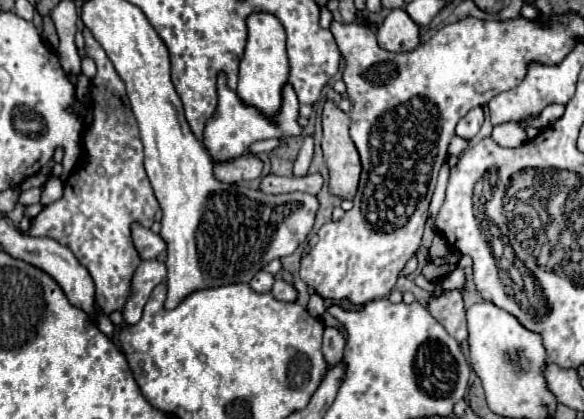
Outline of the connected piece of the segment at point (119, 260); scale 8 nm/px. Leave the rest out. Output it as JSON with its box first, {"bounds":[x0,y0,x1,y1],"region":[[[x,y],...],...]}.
{"bounds":[29,29,159,315],"region":[[[83,29],[83,37],[85,53],[97,63],[97,75],[91,81],[93,123],[85,127],[83,135],[83,147],[89,163],[69,175],[65,181],[65,195],[59,201],[43,207],[43,211],[31,221],[29,235],[51,237],[69,247],[77,261],[89,271],[95,283],[97,303],[103,313],[109,315],[111,311],[123,309],[125,301],[129,299],[131,277],[141,263],[131,241],[131,223],[139,221],[141,225],[151,227],[159,204],[143,169],[139,127],[131,115],[123,81],[89,29]]]}

